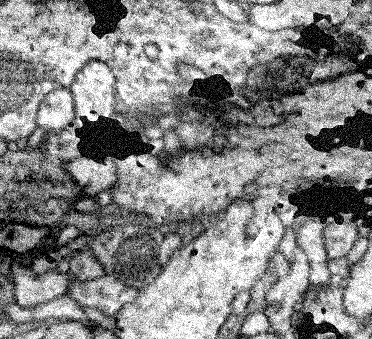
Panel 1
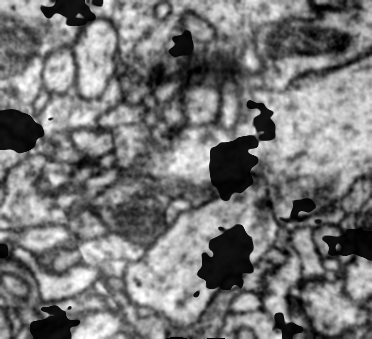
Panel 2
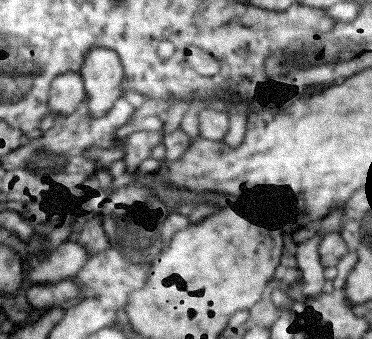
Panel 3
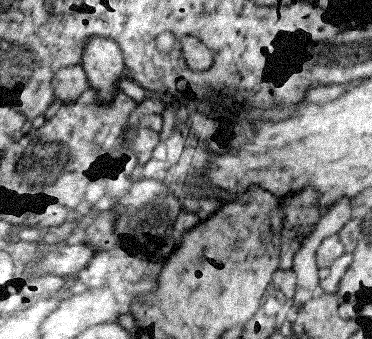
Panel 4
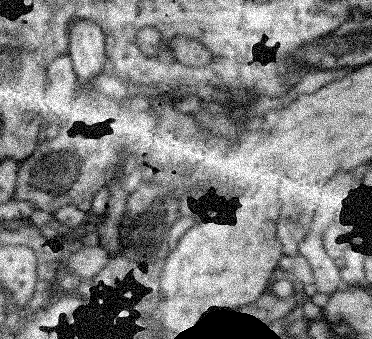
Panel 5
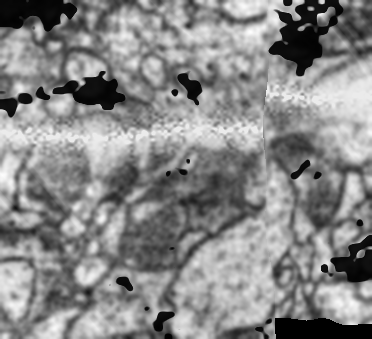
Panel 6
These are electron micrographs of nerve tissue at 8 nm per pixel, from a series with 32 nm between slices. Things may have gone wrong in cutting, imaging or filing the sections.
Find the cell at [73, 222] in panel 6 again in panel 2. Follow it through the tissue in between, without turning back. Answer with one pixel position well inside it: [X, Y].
[39, 241]

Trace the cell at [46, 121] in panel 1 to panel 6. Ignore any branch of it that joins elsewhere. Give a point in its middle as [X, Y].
[60, 100]

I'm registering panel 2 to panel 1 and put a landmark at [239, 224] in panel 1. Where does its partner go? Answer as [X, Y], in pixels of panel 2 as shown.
[251, 198]

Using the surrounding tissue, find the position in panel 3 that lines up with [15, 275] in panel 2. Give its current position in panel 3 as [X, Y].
[6, 252]

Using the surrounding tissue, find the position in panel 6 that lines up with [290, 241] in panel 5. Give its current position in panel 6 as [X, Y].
[303, 230]

